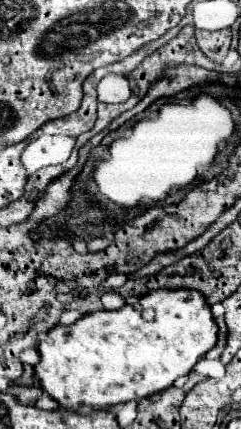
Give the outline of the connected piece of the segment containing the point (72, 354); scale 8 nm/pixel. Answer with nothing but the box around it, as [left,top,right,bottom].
[36,289,218,409]

